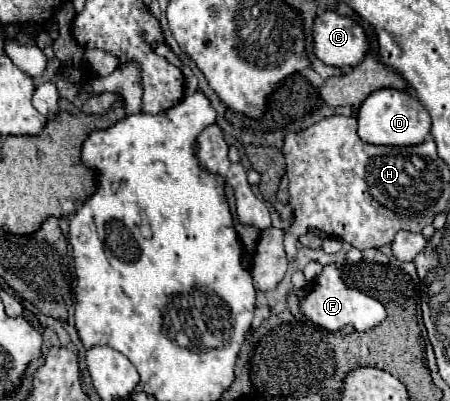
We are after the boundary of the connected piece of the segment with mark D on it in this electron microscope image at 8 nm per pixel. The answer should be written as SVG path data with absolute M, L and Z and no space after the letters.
M379 89L371 93L359 109L359 137L371 145L419 145L427 139L431 131L431 117L417 97L407 91L397 89Z

